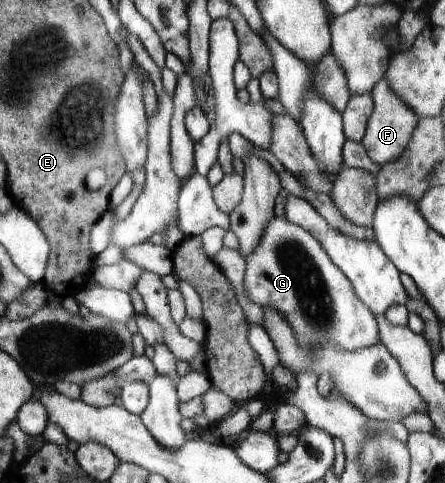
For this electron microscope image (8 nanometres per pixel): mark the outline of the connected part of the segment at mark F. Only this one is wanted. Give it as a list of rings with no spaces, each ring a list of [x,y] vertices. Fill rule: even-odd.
[[[385,78],[370,94],[374,108],[361,144],[373,164],[382,166],[383,164],[391,163],[393,160],[398,160],[399,156],[403,155],[403,152],[409,146],[410,140],[413,138],[420,118],[403,100],[399,100],[398,94],[394,92],[394,89],[391,88]]]

